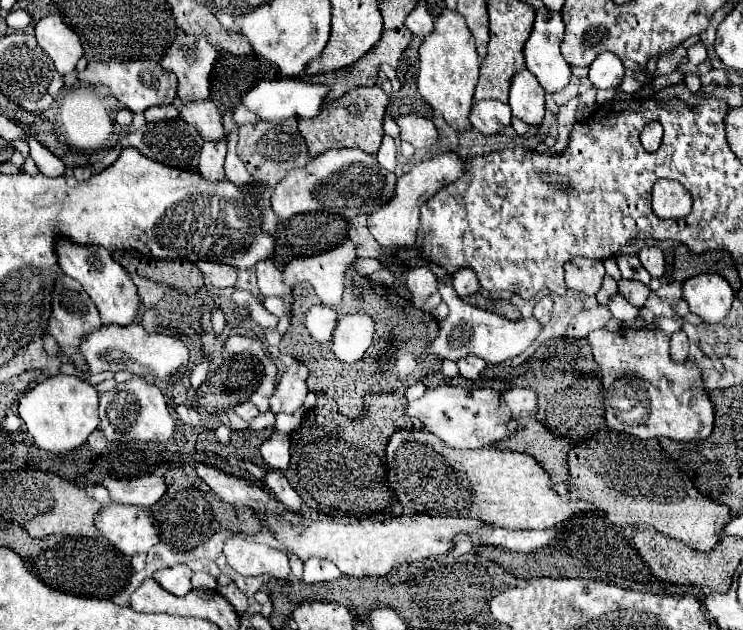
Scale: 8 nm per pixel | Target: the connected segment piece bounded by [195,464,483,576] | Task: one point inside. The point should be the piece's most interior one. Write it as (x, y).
(360, 548)

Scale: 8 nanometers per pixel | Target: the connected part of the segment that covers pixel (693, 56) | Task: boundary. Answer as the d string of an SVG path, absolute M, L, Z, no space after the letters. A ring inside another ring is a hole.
M695 44L695 46L691 46L687 50L687 58L689 58L691 64L699 66L699 64L703 64L707 60L707 48L703 44Z

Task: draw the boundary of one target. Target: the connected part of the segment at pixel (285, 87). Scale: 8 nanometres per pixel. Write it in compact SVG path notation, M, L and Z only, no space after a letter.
M263 80L247 94L243 94L241 102L247 110L255 112L261 120L283 120L283 118L311 118L317 116L323 108L327 96L327 88L321 84L307 84L301 80Z

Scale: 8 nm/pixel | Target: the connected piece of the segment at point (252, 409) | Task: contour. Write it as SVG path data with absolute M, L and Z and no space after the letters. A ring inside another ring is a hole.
M247 400L247 402L243 402L243 404L237 404L235 408L233 408L243 420L251 420L251 418L255 418L255 416L259 416L259 410L257 410L257 406L251 402L251 400Z

